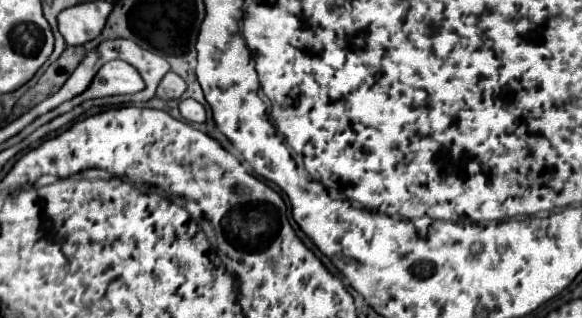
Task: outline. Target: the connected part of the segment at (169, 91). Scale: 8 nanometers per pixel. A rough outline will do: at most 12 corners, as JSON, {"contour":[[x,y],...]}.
{"contour":[[171,73],[159,83],[157,97],[171,101],[181,99],[187,85]]}

